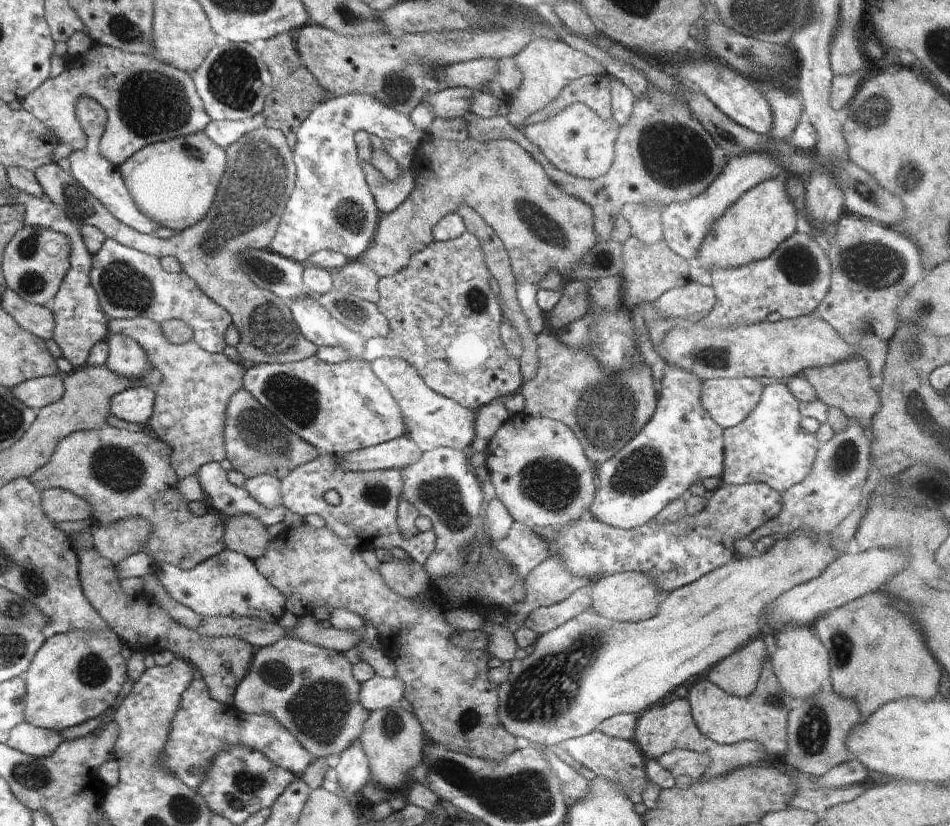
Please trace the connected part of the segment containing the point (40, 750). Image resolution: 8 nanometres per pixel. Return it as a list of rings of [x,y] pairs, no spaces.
[[[24,720],[11,731],[11,738],[5,743],[29,756],[46,758],[58,750],[63,740],[60,731],[40,728]]]

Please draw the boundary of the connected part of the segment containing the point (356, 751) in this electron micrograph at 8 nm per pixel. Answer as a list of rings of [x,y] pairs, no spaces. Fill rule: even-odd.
[[[352,742],[338,758],[339,762],[335,767],[338,776],[338,788],[342,794],[358,794],[364,788],[366,782],[372,778],[370,762],[362,742]]]

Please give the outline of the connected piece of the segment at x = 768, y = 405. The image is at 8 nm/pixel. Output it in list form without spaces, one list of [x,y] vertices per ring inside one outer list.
[[[778,380],[774,384],[769,384],[762,388],[760,400],[758,400],[756,408],[748,414],[748,417],[744,418],[740,424],[723,430],[723,471],[720,477],[726,484],[764,483],[782,493],[786,492],[788,488],[792,488],[794,484],[804,480],[804,477],[810,472],[812,464],[814,464],[816,453],[820,448],[820,442],[815,434],[804,430],[800,426],[803,416],[798,410],[798,403],[799,400],[792,396],[784,381]]]

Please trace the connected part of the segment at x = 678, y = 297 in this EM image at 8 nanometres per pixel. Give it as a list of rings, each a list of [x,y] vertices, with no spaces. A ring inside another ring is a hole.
[[[688,282],[682,288],[667,290],[658,299],[656,310],[662,314],[660,318],[697,316],[707,317],[715,305],[713,287],[704,286],[697,282]]]

